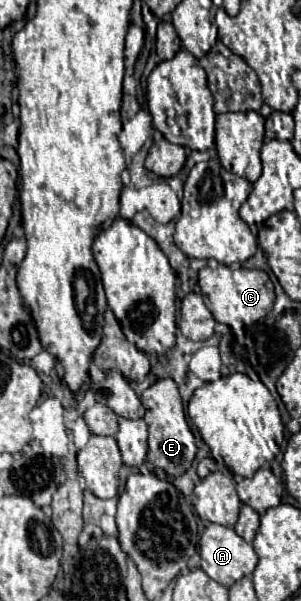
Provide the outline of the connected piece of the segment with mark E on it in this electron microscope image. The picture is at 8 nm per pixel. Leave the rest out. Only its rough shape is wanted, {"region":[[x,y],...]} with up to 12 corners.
{"region":[[173,379],[141,395],[149,461],[171,477],[197,453]]}

